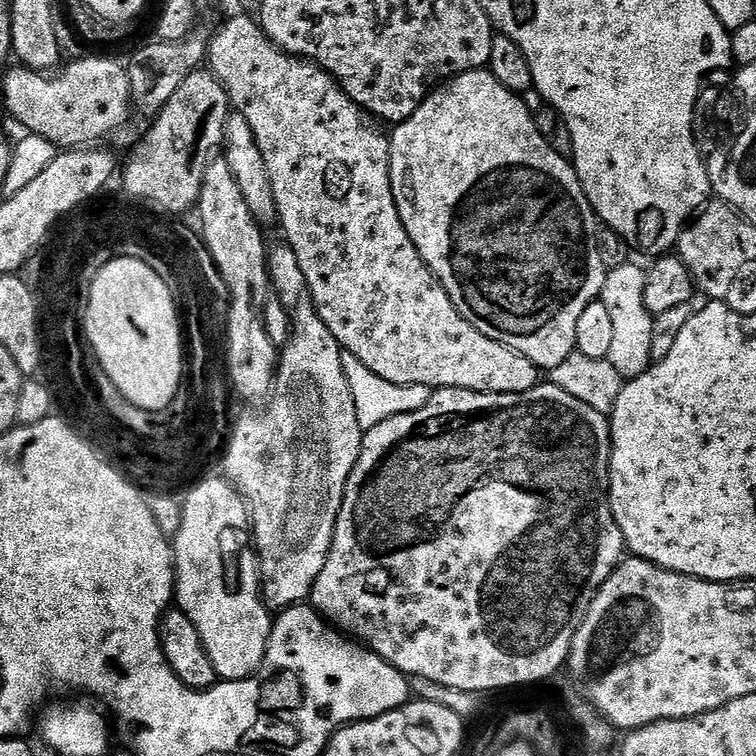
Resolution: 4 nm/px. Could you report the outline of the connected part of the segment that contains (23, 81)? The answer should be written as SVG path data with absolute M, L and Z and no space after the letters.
M88 56L85 60L67 64L55 74L36 72L23 66L5 71L4 104L9 114L24 127L25 133L41 135L57 149L99 145L107 136L114 135L132 112L134 97L128 69L121 61L119 64L104 56Z

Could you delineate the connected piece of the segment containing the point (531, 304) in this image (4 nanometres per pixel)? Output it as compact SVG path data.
M487 70L464 72L453 76L443 86L437 87L414 110L409 120L403 120L395 125L390 132L392 153L390 154L390 178L394 202L398 206L398 214L402 218L402 226L406 226L406 234L414 242L418 254L426 262L426 266L440 280L440 285L446 290L450 302L486 338L494 342L502 342L510 350L530 358L530 362L541 370L560 369L563 363L576 351L576 335L578 334L578 317L586 311L595 300L600 299L604 288L606 269L598 254L596 241L596 211L590 206L586 194L580 185L580 179L569 157L559 156L555 150L538 134L538 126L534 119L533 109L524 105L523 99L517 93L506 90Z

